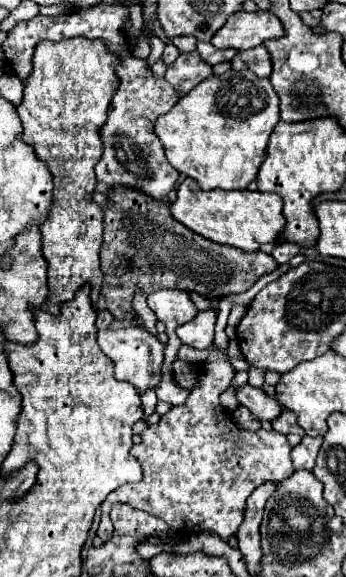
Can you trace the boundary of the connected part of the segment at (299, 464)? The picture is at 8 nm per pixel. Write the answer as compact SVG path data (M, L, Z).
M304 436L302 442L296 448L292 448L294 470L312 470L316 456L318 456L318 450L320 450L320 444L322 444L320 436L316 436L316 438Z

